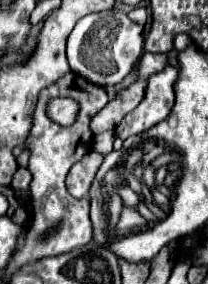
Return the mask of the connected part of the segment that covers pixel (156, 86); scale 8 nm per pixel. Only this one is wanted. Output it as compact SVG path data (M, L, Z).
M166 66L160 74L154 74L148 80L144 100L130 114L126 114L122 122L116 126L116 136L126 140L128 136L142 134L148 128L162 122L164 118L168 118L174 106L176 78L178 78L178 68L174 66Z

